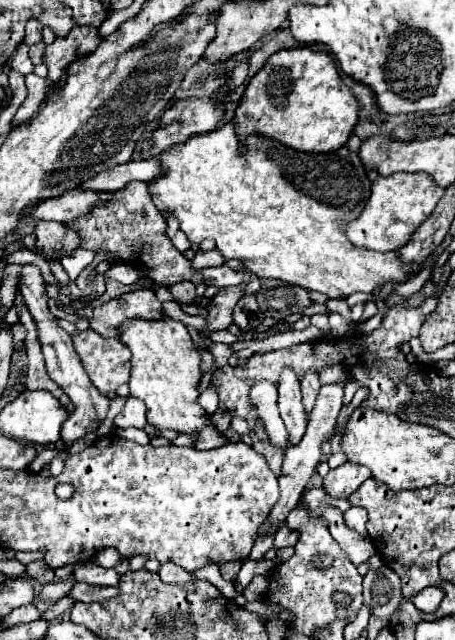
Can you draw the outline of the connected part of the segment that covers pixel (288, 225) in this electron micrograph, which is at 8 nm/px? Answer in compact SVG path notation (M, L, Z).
M233 122L213 130L213 132L207 132L207 134L197 134L193 138L189 138L189 142L183 142L181 146L175 146L173 150L167 150L165 154L161 154L161 164L167 168L165 176L153 180L153 184L149 184L149 192L153 196L153 202L157 208L161 210L169 210L179 222L181 222L181 230L187 234L187 238L191 242L203 242L207 238L215 240L217 242L217 250L225 256L225 258L237 258L245 264L245 268L261 278L277 278L277 280L283 280L283 282L289 282L289 284L295 284L295 286L301 286L305 290L317 290L329 298L347 298L355 292L365 292L365 294L373 294L375 290L379 290L381 286L389 284L389 282L407 282L413 274L417 274L423 266L417 264L417 262L401 262L399 254L397 252L373 252L373 250L367 250L367 248L357 248L353 246L347 236L345 236L345 228L351 220L355 220L361 210L365 208L365 202L369 200L369 194L371 194L371 182L367 178L367 172L365 172L365 166L361 162L361 158L351 152L349 148L339 148L337 152L331 152L331 154L301 154L301 152L295 152L287 146L283 146L281 142L273 142L271 138L259 138L257 134L251 134L247 136L247 146L249 150L245 154L239 154L239 136L235 134L235 126Z

